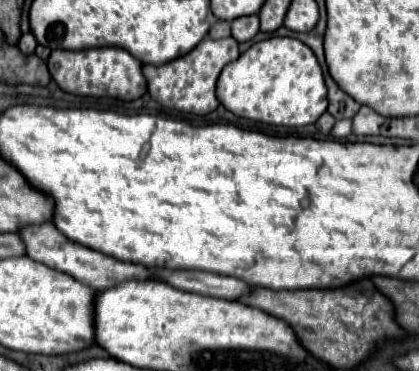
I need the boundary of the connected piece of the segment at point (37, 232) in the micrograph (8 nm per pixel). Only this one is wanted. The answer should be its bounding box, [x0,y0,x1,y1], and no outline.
[17,223,151,289]

